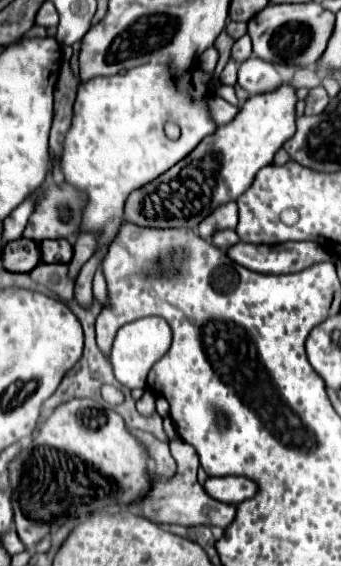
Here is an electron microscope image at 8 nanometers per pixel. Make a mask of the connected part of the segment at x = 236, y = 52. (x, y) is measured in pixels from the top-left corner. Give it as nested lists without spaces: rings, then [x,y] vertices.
[[[245,34],[243,38],[239,38],[233,48],[231,48],[231,60],[235,60],[237,64],[245,62],[251,56],[251,38]]]

